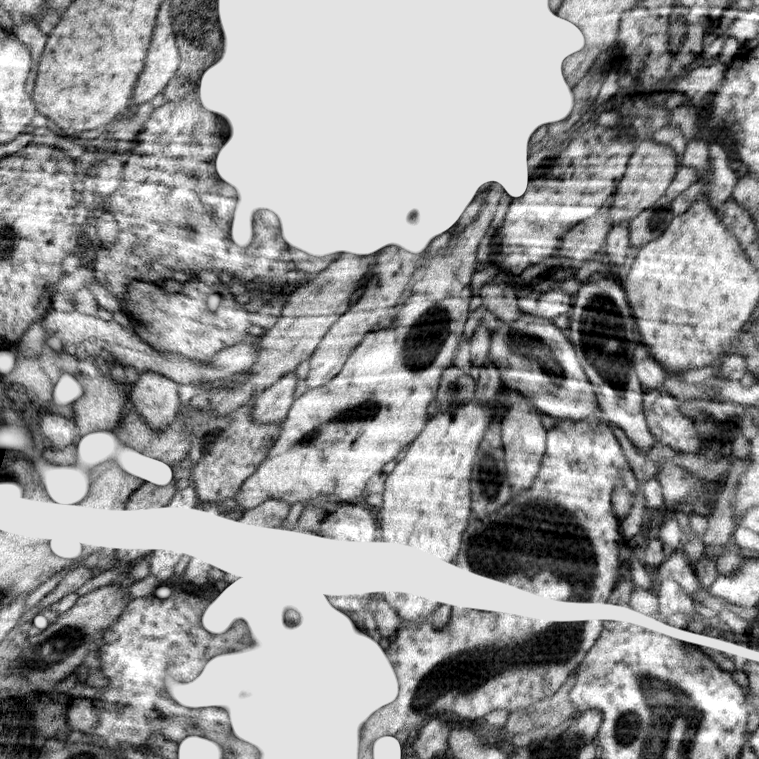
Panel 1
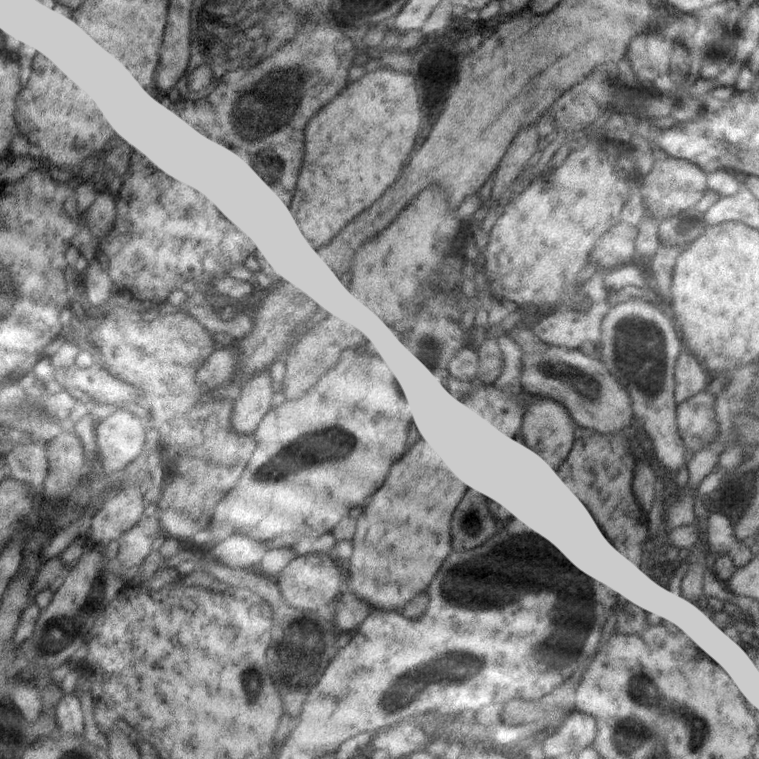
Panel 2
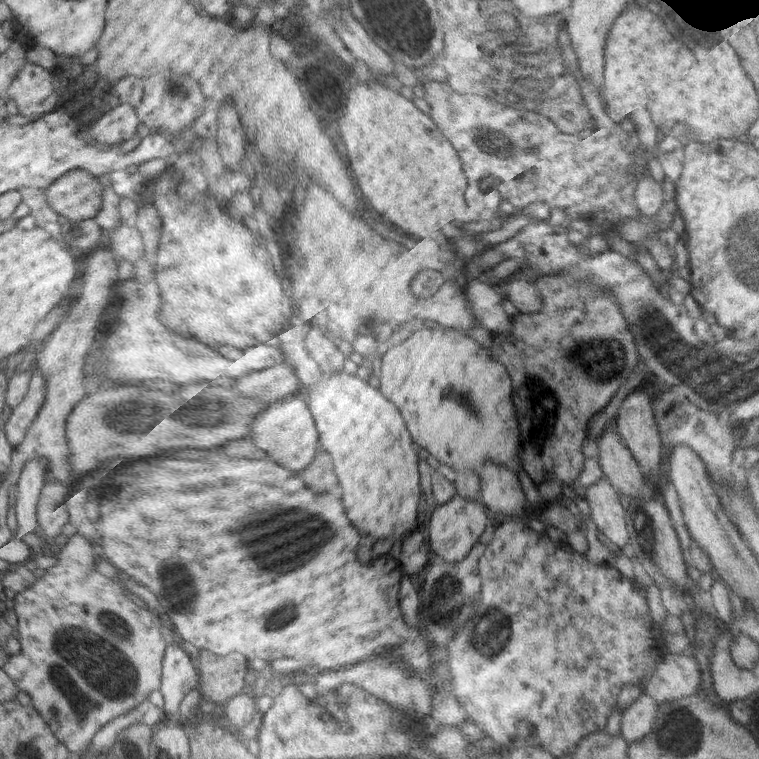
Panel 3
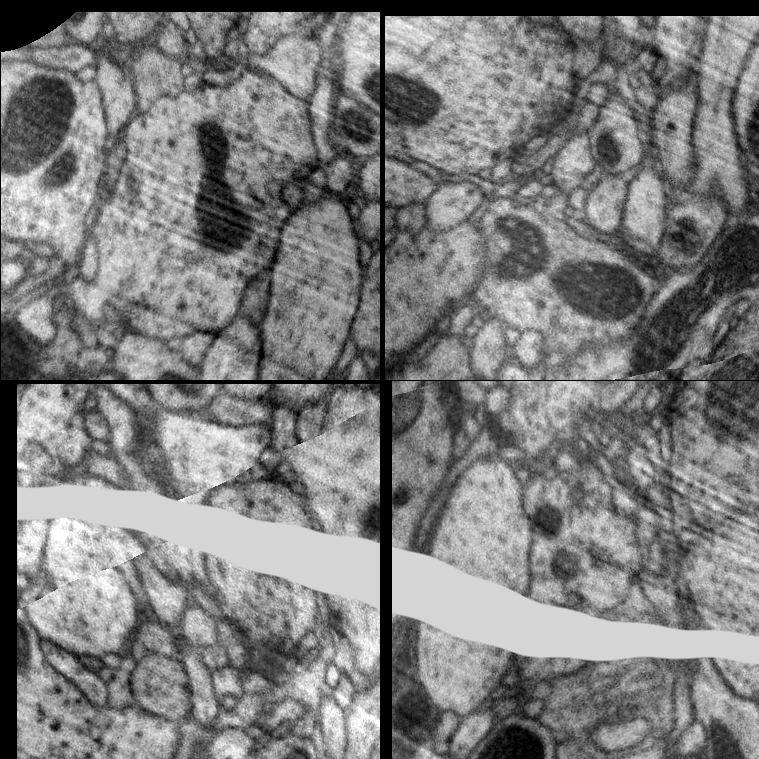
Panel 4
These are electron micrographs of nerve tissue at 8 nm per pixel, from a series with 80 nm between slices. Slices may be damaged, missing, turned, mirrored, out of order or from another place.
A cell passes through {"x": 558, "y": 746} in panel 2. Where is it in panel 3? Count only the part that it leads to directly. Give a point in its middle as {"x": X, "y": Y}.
{"x": 180, "y": 675}

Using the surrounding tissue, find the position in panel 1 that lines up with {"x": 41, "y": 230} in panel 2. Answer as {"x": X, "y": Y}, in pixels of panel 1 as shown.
{"x": 53, "y": 186}

